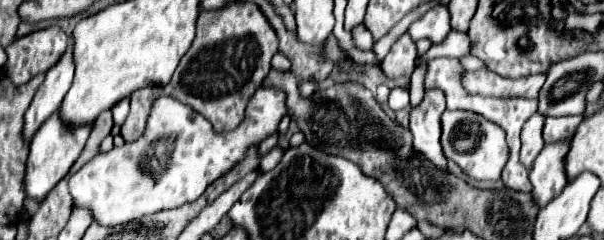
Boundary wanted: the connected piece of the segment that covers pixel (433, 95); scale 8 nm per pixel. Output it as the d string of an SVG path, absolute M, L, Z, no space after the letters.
M429 89L423 101L411 107L411 133L413 147L423 153L437 167L447 167L445 155L441 151L439 135L441 135L441 113L445 111L445 95L441 89Z

